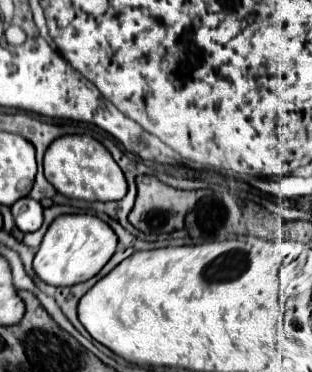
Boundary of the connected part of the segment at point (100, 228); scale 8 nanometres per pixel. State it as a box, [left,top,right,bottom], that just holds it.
[33,214,117,286]

